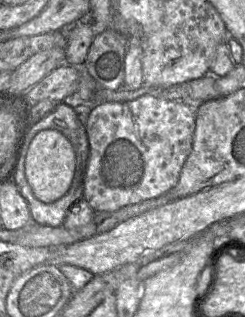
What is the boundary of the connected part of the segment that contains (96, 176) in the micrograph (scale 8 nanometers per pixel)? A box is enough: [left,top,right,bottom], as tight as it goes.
[83,95,196,212]

